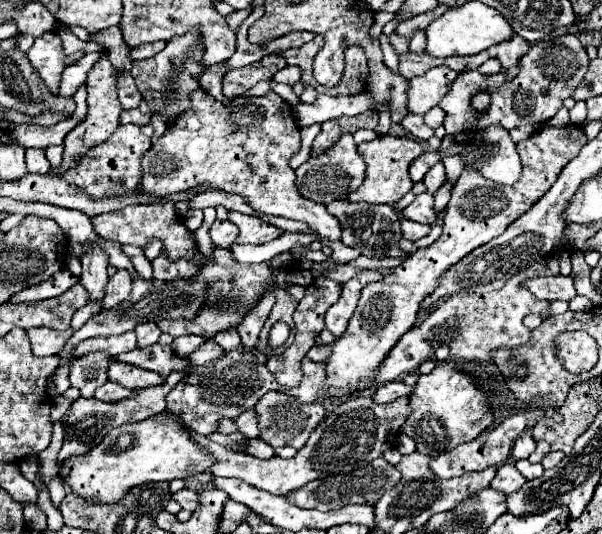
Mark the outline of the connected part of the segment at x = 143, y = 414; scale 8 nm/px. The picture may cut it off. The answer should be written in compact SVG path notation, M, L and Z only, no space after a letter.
M165 382L163 386L153 386L153 388L145 388L145 390L137 390L133 392L133 396L129 396L127 400L119 400L119 402L99 402L93 398L77 398L65 420L65 442L63 448L59 452L59 462L65 462L73 456L81 456L87 454L91 448L95 448L113 428L123 426L123 424L131 424L131 422L141 422L147 420L159 412L165 410L165 396L173 386L169 382Z

